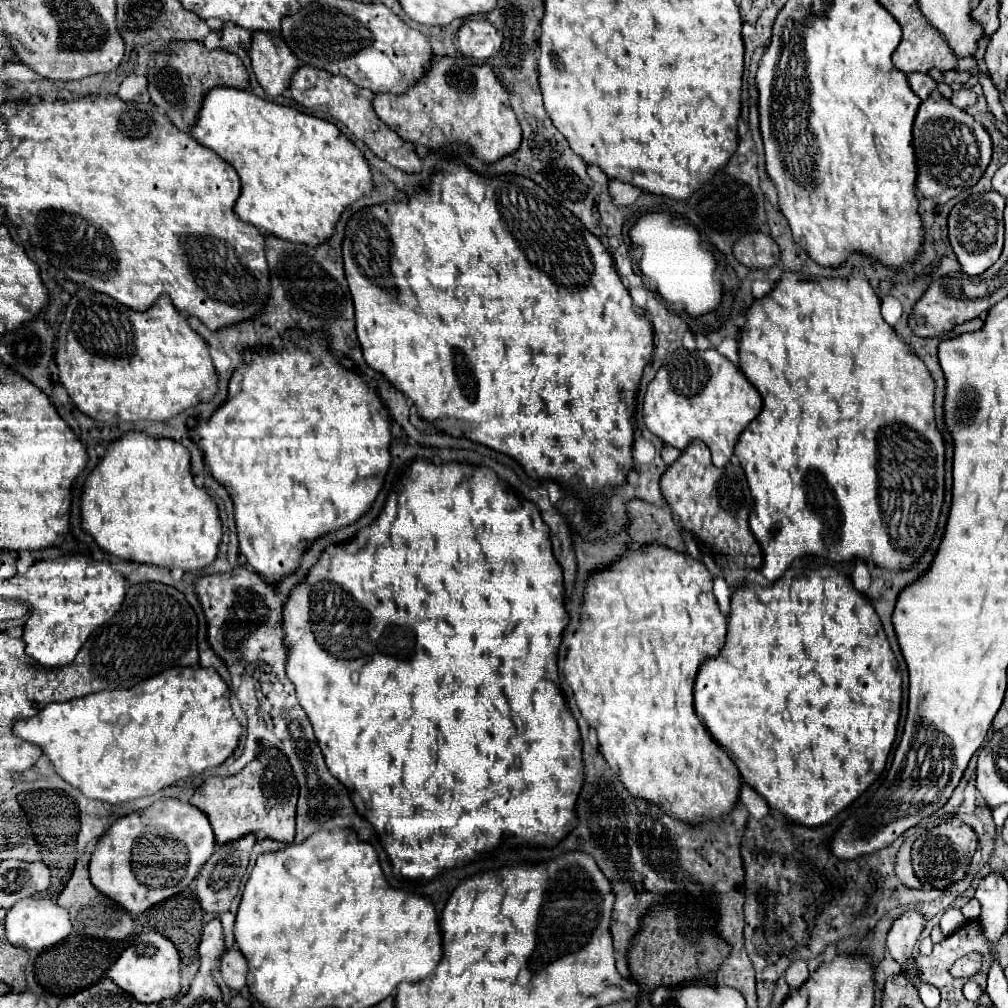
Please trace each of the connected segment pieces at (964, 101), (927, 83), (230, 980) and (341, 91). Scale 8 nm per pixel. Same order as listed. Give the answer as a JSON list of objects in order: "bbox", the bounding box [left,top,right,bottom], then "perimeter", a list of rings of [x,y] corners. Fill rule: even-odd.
[{"bbox":[950,87,976,109],"perimeter":[[[960,87],[960,89],[956,89],[954,93],[952,93],[952,99],[950,99],[950,103],[952,105],[956,105],[958,109],[966,109],[966,107],[970,107],[970,105],[974,105],[976,103],[976,93],[974,91],[970,91],[970,89],[966,89],[966,87]]]},{"bbox":[908,73,938,99],"perimeter":[[[912,73],[912,75],[908,75],[908,83],[910,83],[912,91],[920,99],[928,99],[928,95],[932,95],[936,91],[936,87],[938,87],[938,83],[930,75],[924,75],[924,73]]]},{"bbox":[220,949,248,991],"perimeter":[[[238,949],[224,951],[224,955],[220,957],[220,975],[224,983],[230,989],[240,991],[246,987],[246,973],[248,973],[248,963],[244,955]]]},{"bbox":[290,65,422,173],"perimeter":[[[304,65],[296,71],[292,85],[290,85],[290,93],[302,107],[312,109],[312,111],[324,111],[330,117],[342,121],[350,129],[350,133],[354,133],[360,141],[364,141],[382,161],[388,161],[390,165],[394,165],[396,169],[400,169],[404,173],[422,171],[422,163],[420,163],[420,157],[418,157],[414,145],[404,141],[400,135],[396,135],[386,125],[382,131],[382,121],[374,115],[374,109],[372,109],[372,99],[376,97],[372,91],[356,87],[350,79],[344,79],[342,75],[332,75],[324,69]]]}]

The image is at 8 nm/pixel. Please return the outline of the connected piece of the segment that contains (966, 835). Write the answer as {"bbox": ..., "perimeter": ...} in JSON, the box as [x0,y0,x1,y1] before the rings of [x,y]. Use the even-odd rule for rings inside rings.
{"bbox":[912,817,978,881],"perimeter":[[[948,817],[938,827],[926,829],[914,841],[912,863],[914,863],[914,867],[930,867],[926,871],[928,877],[956,877],[956,881],[960,881],[968,871],[968,865],[972,861],[972,855],[974,855],[976,847],[978,847],[978,839],[976,839],[974,829],[958,817]]]}

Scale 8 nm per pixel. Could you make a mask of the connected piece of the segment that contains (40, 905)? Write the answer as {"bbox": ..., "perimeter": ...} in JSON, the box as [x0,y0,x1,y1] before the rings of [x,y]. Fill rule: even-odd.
{"bbox":[6,899,72,951],"perimeter":[[[22,899],[6,915],[6,933],[10,943],[16,947],[24,947],[28,951],[30,949],[42,951],[50,945],[56,945],[62,939],[66,939],[70,931],[72,931],[72,923],[68,911],[48,899]]]}

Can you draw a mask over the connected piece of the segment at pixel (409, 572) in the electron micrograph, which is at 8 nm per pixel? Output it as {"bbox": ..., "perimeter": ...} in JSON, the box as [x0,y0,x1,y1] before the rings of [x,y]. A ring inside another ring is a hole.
{"bbox":[284,459,584,879],"perimeter":[[[416,459],[410,467],[406,467],[406,475],[399,475],[394,490],[386,505],[384,511],[380,513],[380,517],[366,529],[362,529],[348,545],[332,545],[328,547],[320,561],[312,567],[310,575],[294,587],[288,603],[284,605],[284,633],[286,633],[286,643],[290,645],[290,655],[288,655],[288,663],[286,663],[286,673],[288,679],[294,683],[296,693],[298,693],[298,701],[302,705],[302,709],[306,711],[306,715],[310,717],[316,741],[324,753],[326,765],[330,769],[330,773],[340,779],[340,783],[344,783],[344,787],[348,787],[352,803],[356,807],[356,811],[368,821],[372,823],[372,827],[376,829],[382,847],[390,853],[398,853],[400,855],[400,845],[404,849],[412,851],[412,859],[408,859],[406,851],[402,851],[402,859],[400,863],[404,863],[404,877],[426,877],[432,879],[432,871],[444,871],[444,869],[452,869],[452,867],[460,867],[466,865],[470,861],[474,861],[474,853],[488,853],[494,851],[498,847],[502,847],[502,843],[506,839],[510,839],[510,845],[540,845],[540,847],[554,847],[556,843],[560,843],[574,827],[576,827],[576,799],[580,795],[580,787],[584,785],[584,761],[582,761],[582,741],[580,741],[580,731],[576,725],[576,719],[572,717],[570,709],[565,700],[563,693],[560,693],[558,683],[558,647],[562,643],[562,633],[570,621],[566,607],[564,607],[564,579],[562,579],[562,569],[558,565],[558,561],[552,555],[552,545],[548,541],[548,527],[544,525],[536,505],[528,503],[528,501],[520,501],[508,487],[508,483],[504,483],[502,479],[498,479],[490,469],[486,467],[472,467],[472,465],[458,465],[458,463],[446,463],[446,465],[434,465],[430,461],[424,459]]]}

